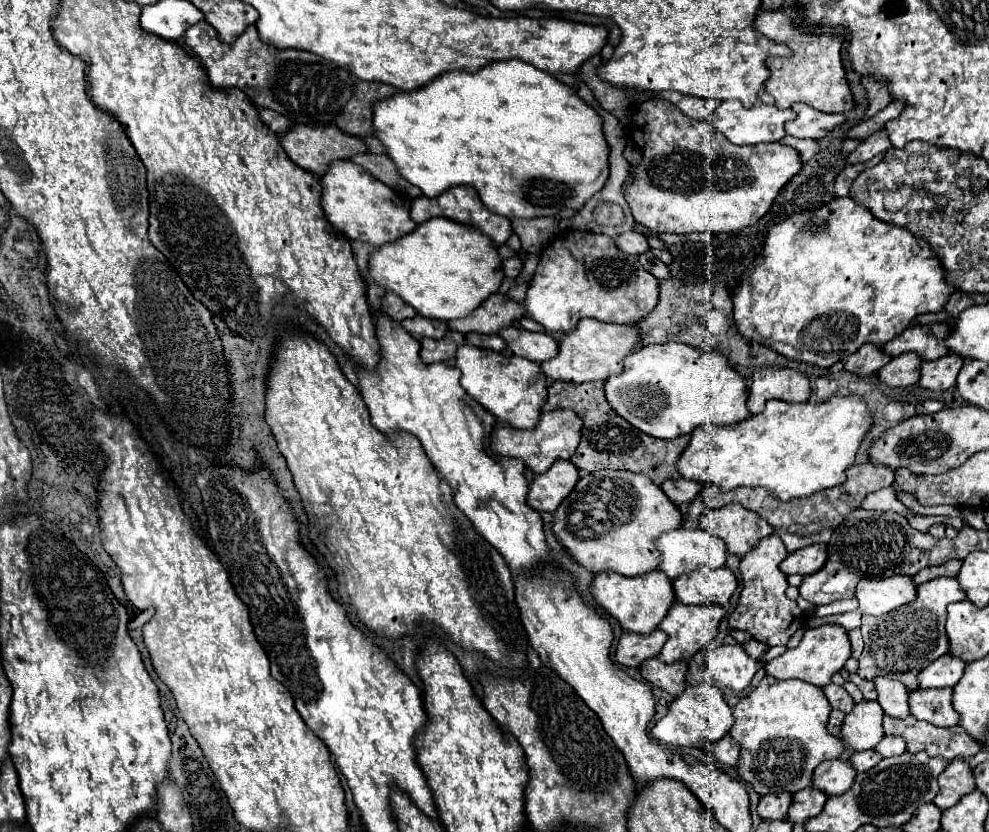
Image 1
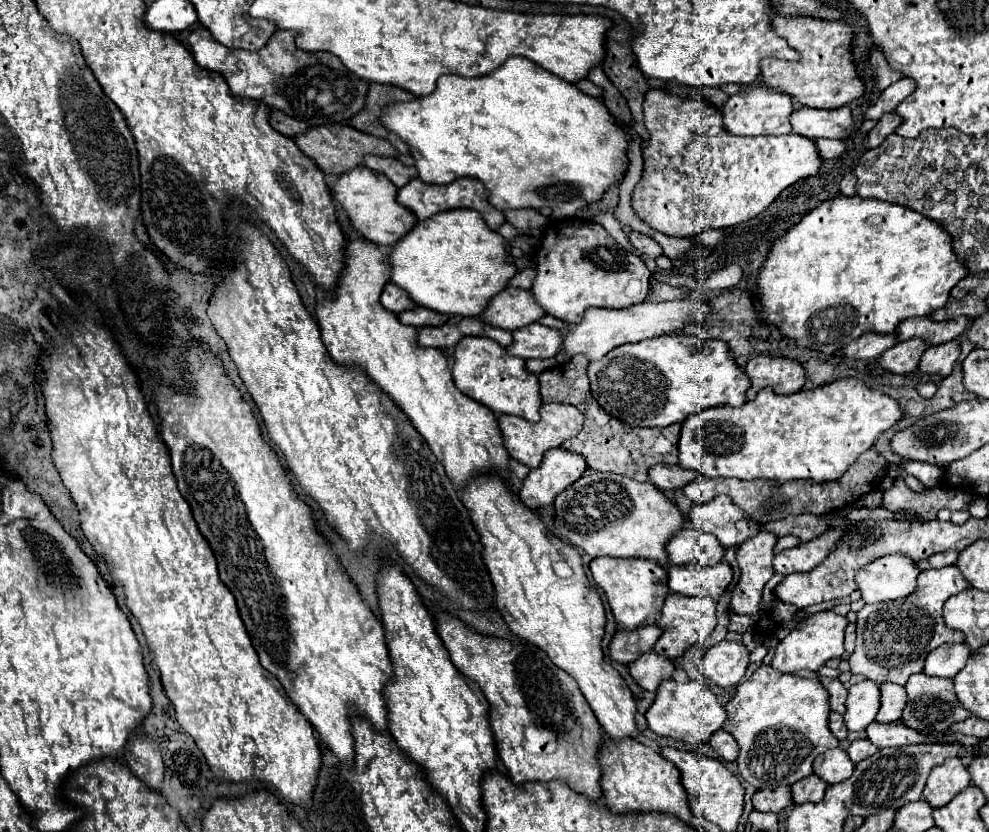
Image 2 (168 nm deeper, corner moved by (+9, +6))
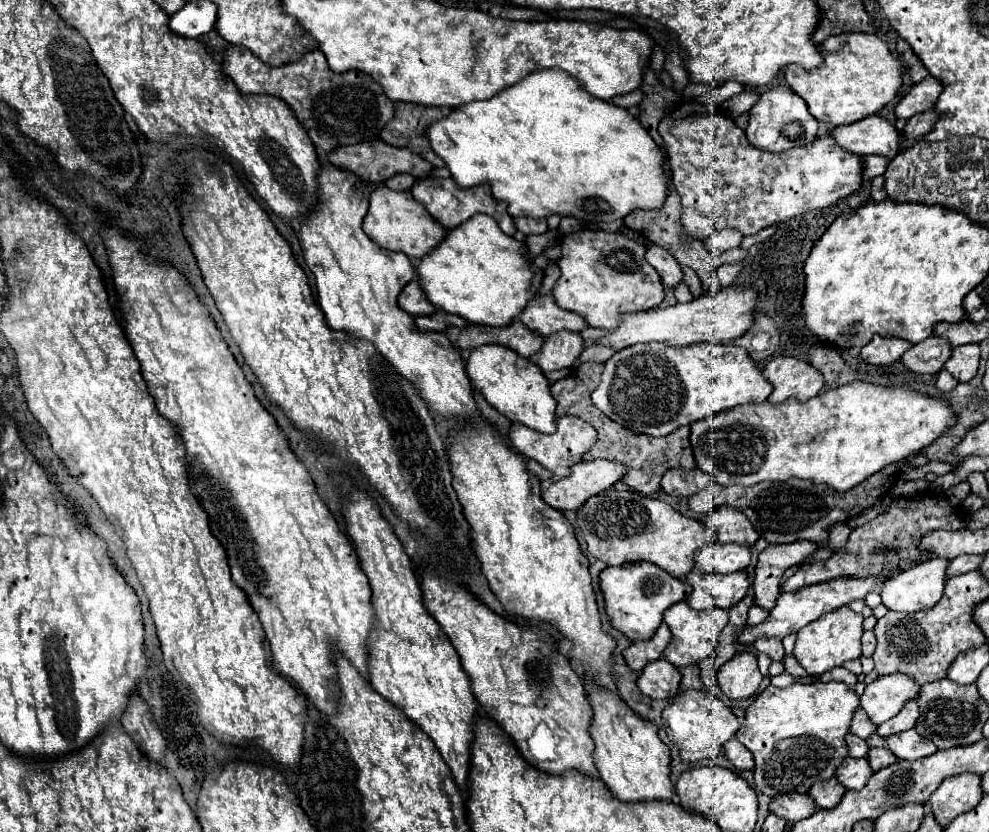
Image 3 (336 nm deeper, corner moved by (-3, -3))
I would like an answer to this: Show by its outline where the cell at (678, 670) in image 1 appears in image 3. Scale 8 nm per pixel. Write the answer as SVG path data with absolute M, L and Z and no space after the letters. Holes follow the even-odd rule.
M657 659L641 671L637 679L637 687L641 693L653 697L653 699L671 699L677 695L681 681L681 673L675 665L671 665L667 659Z

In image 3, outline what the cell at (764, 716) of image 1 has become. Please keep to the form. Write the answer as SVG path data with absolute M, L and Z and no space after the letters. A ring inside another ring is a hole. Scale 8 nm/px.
M829 681L829 683L795 683L785 689L769 685L761 691L751 707L747 709L745 723L735 733L735 739L741 741L755 759L755 789L775 799L787 793L807 793L815 781L831 779L835 769L847 757L845 735L849 733L849 723L853 713L859 709L859 697L855 689L847 683Z

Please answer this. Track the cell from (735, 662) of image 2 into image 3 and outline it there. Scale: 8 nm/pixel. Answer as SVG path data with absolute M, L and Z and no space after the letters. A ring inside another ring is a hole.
M737 653L717 671L719 689L733 701L743 701L755 695L761 679L755 653Z

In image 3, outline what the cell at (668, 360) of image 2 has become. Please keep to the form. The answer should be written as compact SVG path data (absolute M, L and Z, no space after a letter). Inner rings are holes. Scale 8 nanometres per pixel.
M637 343L617 351L605 363L601 383L591 399L611 421L635 433L661 437L735 405L763 403L771 391L773 385L763 377L749 353L733 343L697 343L689 347Z

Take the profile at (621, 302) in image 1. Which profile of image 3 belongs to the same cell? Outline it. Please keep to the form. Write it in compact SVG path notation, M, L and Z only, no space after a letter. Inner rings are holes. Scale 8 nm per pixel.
M579 229L565 235L559 259L561 279L553 287L553 297L559 307L583 315L591 327L611 331L621 323L621 315L649 311L663 301L661 277L645 259L647 247L625 237L621 231L615 233L619 235Z

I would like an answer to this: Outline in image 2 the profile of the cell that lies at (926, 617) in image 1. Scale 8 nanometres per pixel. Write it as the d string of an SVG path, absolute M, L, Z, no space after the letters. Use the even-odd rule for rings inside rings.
M955 566L925 570L917 578L917 588L909 596L893 602L865 604L857 612L857 642L855 652L849 656L851 674L863 674L873 682L895 682L905 684L907 678L923 670L925 656L947 642L963 642L963 632L953 632L943 624L941 608L943 602L967 590L969 584Z

